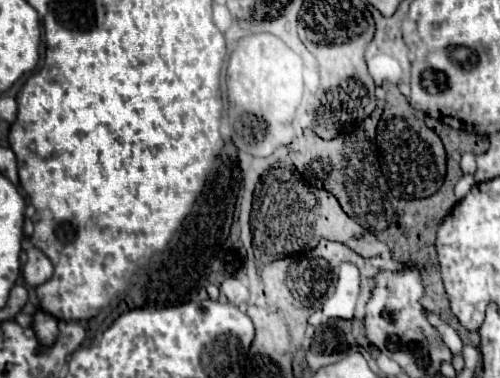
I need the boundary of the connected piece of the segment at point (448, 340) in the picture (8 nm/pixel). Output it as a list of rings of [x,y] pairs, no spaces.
[[[422,309],[422,311],[424,311],[424,315],[426,315],[426,319],[432,323],[432,327],[438,331],[440,339],[444,341],[444,345],[446,345],[454,355],[458,355],[458,353],[462,351],[462,341],[460,341],[460,337],[458,337],[458,333],[456,333],[446,321],[442,321],[438,315],[434,315],[432,311],[428,311],[428,309]]]

